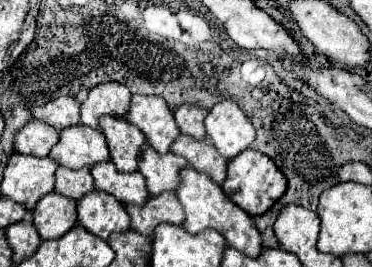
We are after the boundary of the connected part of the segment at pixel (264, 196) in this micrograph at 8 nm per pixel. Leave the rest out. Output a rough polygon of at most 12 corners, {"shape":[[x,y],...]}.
{"shape":[[245,149],[221,187],[249,215],[267,213],[287,179],[259,151]]}

